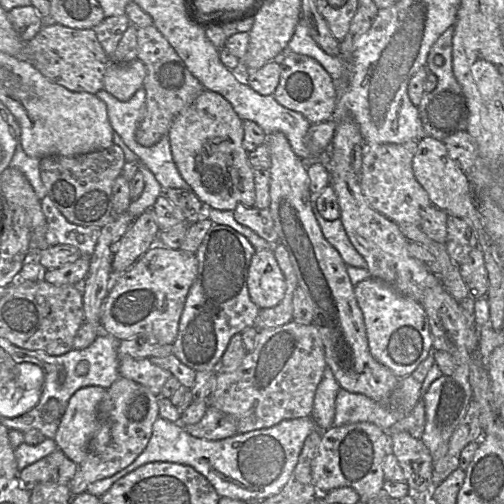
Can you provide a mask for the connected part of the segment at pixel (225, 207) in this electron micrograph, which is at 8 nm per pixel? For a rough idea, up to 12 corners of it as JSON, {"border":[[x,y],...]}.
{"border":[[202,91],[168,138],[202,203],[255,206],[243,120]]}

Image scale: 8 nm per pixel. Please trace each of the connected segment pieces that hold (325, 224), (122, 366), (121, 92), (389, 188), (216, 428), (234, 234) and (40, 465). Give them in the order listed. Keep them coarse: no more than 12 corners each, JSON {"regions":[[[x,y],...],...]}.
{"regions":[[[311,208],[324,237],[348,266],[367,263],[349,240],[341,219],[328,221]],[[149,358],[119,360],[119,375],[160,396],[172,376]],[[110,63],[104,90],[127,102],[143,87],[144,64]],[[416,140],[365,144],[362,193],[396,224],[433,205],[413,173]],[[208,405],[199,422],[194,437],[222,440],[238,434],[236,419]],[[230,226],[198,248],[172,350],[217,370],[260,308],[247,280],[255,251]],[[62,450],[19,471],[29,492],[67,484],[78,465]]]}

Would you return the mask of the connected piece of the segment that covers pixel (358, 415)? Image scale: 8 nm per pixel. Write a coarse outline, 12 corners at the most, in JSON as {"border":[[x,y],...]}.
{"border":[[434,350],[381,401],[340,387],[333,426],[369,422],[420,438]]}

